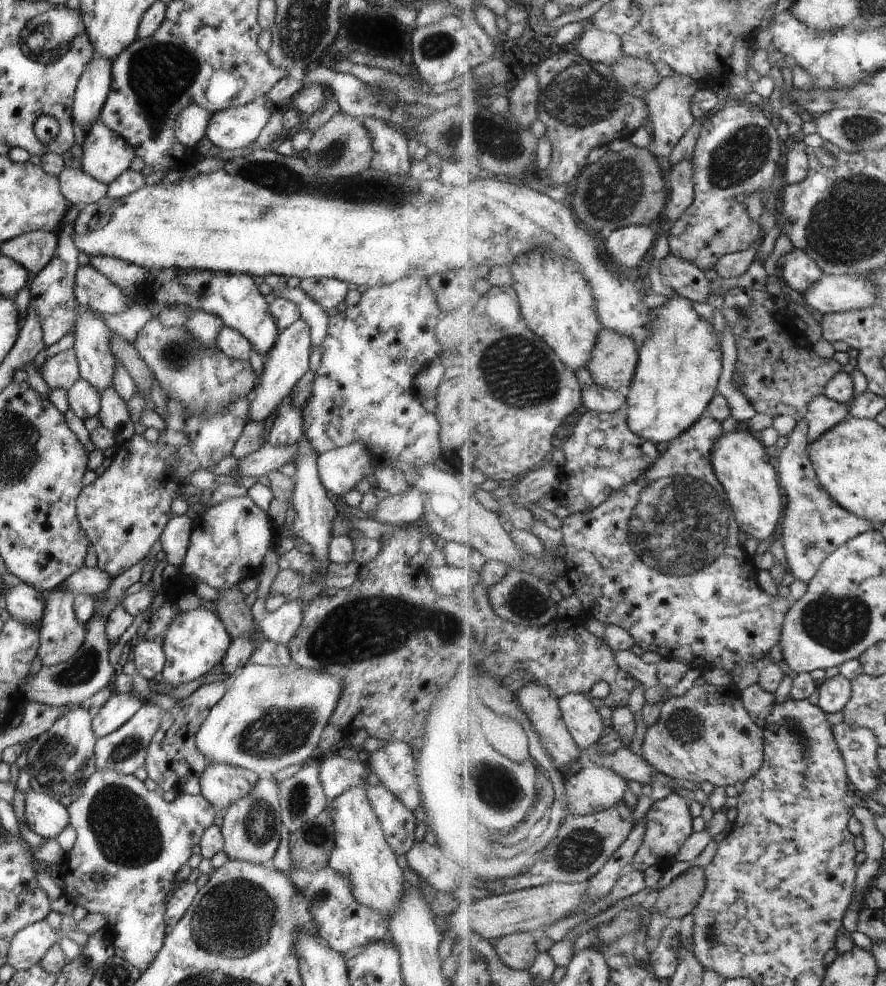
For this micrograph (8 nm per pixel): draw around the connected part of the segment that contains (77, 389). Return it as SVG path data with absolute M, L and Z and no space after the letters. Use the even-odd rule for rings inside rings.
M81 377L66 390L68 408L83 421L95 416L100 409L100 392Z

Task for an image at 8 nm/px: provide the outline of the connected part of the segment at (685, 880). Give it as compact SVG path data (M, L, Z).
M693 866L658 892L656 908L664 917L683 918L694 912L705 889L705 868Z

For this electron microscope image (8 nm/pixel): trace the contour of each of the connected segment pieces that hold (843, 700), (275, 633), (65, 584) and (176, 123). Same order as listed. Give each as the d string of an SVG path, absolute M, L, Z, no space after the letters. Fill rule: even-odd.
M839 672L834 677L826 678L818 688L818 705L825 713L841 712L849 704L851 695L851 682Z
M294 596L287 598L273 612L267 612L263 602L257 598L250 607L250 611L252 618L258 622L263 638L282 645L291 638L291 635L294 635L302 619L302 608Z
M97 565L92 568L79 567L69 576L64 577L63 582L58 583L58 589L67 589L74 596L78 594L93 595L105 593L113 579Z
M195 103L184 106L173 121L172 132L174 137L184 147L195 149L196 143L205 134L208 113L202 106Z

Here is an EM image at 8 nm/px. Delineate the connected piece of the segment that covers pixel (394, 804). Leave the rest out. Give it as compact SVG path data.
M381 783L377 786L364 784L366 797L379 821L385 842L399 856L405 854L415 842L415 818L398 798Z

